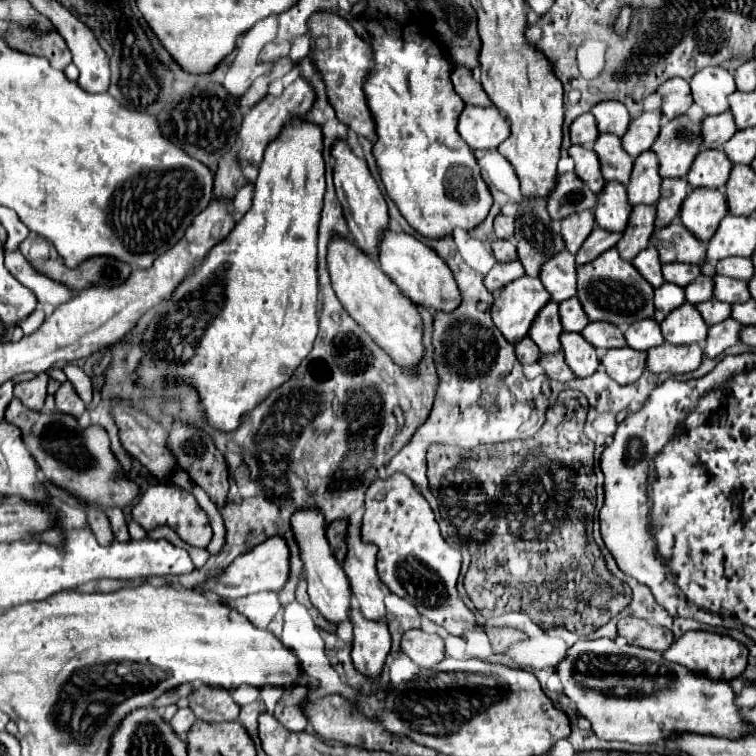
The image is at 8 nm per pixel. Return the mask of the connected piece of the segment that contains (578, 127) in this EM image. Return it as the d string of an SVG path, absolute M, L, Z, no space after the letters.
M581 114L579 118L575 118L569 132L571 132L571 144L581 144L581 146L591 146L599 136L595 118L591 114Z

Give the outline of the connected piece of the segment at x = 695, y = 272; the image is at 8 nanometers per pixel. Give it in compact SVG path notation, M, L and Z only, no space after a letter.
M663 264L661 272L663 272L665 282L671 282L671 284L685 288L689 282L693 282L699 276L699 266L693 266L693 264Z

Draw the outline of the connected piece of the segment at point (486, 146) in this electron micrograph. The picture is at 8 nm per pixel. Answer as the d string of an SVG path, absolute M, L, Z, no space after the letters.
M465 106L457 130L471 150L491 150L509 136L509 122L495 106Z

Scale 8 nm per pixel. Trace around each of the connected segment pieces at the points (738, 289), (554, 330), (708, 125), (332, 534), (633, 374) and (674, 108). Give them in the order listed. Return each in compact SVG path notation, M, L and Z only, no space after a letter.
M715 274L713 276L713 298L733 304L733 302L747 302L751 296L749 296L747 282Z
M547 302L541 308L541 314L537 314L533 326L529 328L529 338L537 344L537 348L543 354L559 352L559 334L563 332L561 320L559 320L559 306L557 302Z
M723 112L717 116L705 116L701 122L703 148L719 150L735 132L737 132L737 128L735 128L733 116L729 112Z
M335 520L327 526L327 542L333 548L335 558L341 562L345 558L345 532L347 532L347 520Z
M615 348L607 350L599 358L599 362L617 384L631 384L645 370L645 352L637 352L631 348Z
M671 78L667 80L665 84L661 84L661 88L657 90L663 98L661 102L661 112L665 118L673 120L681 114L687 112L687 108L693 104L693 98L691 98L691 90L689 90L689 84L681 78Z

